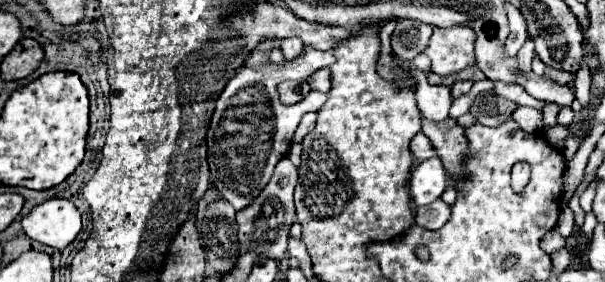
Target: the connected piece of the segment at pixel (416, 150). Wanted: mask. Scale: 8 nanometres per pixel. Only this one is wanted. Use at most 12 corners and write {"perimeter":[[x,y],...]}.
{"perimeter":[[422,132],[412,138],[410,150],[418,160],[434,156],[430,140]]}

